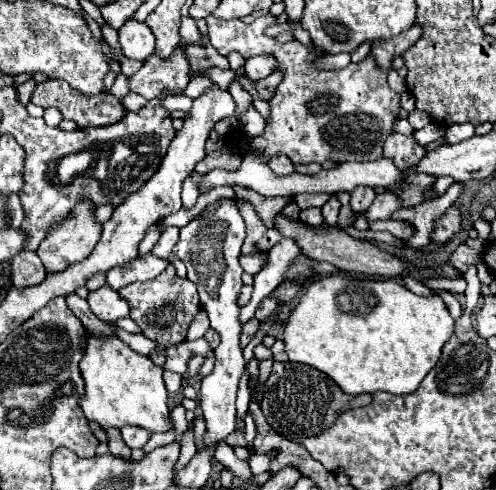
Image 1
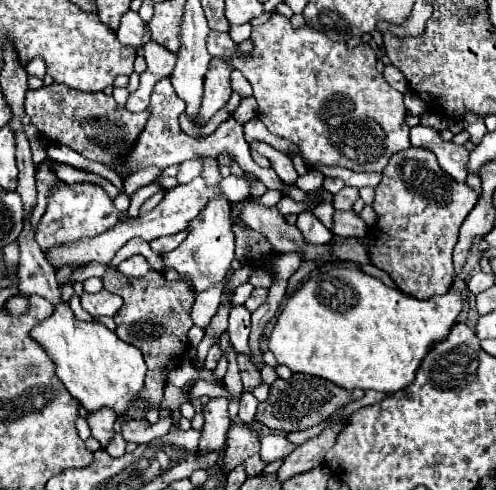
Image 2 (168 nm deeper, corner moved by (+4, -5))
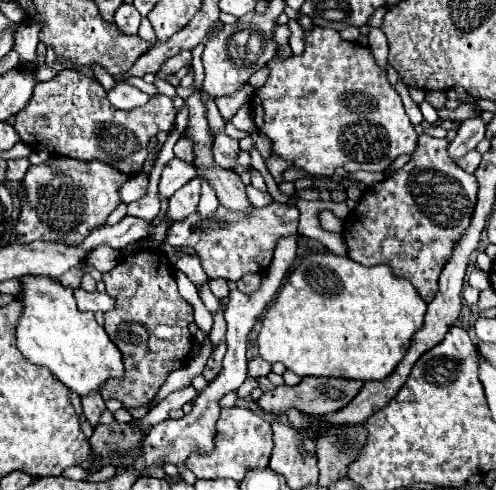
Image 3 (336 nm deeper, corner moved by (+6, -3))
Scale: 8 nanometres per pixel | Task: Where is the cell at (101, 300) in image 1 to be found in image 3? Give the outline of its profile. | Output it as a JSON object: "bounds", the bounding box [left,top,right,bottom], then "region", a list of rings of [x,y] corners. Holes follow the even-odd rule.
{"bounds":[74,289,116,313],"region":[[[76,289],[74,297],[78,301],[78,309],[80,311],[90,311],[90,313],[96,313],[96,311],[106,313],[106,311],[114,309],[114,305],[116,305],[116,301],[108,293],[100,293],[100,291],[88,293],[84,289]]]}

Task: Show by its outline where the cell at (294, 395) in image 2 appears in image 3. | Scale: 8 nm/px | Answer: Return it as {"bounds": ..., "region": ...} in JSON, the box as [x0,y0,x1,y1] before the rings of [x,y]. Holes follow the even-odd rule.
{"bounds":[256,377,362,419],"region":[[[304,377],[294,387],[282,385],[272,391],[266,391],[256,403],[258,403],[260,411],[264,411],[266,415],[274,415],[276,419],[282,419],[288,413],[288,409],[298,409],[304,415],[318,417],[318,415],[326,415],[326,413],[346,407],[360,389],[362,389],[362,383],[356,379],[350,381],[350,379],[334,379],[334,377]]]}

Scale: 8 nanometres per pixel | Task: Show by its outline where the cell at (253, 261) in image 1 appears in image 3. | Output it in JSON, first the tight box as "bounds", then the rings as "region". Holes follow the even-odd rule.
{"bounds":[210,279,230,299],"region":[[[212,279],[212,281],[210,281],[210,291],[212,291],[218,299],[228,297],[228,293],[230,293],[228,281],[226,281],[226,279]]]}

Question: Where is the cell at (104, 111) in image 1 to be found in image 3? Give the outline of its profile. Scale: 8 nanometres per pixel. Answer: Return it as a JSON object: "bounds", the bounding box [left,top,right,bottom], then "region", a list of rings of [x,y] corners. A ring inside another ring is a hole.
{"bounds":[14,69,176,175],"region":[[[66,69],[66,71],[58,73],[56,77],[52,77],[50,81],[34,85],[34,93],[32,93],[30,101],[26,103],[26,107],[16,115],[14,127],[20,135],[20,139],[34,151],[46,149],[52,155],[72,157],[72,159],[80,159],[80,161],[94,159],[100,163],[108,163],[110,167],[114,167],[118,171],[134,175],[134,173],[140,173],[144,167],[144,161],[148,157],[150,139],[156,137],[160,131],[168,131],[168,127],[172,127],[174,115],[176,115],[176,111],[172,111],[172,101],[166,95],[152,95],[146,105],[132,109],[132,111],[120,111],[108,101],[108,95],[98,81],[90,79],[88,75],[84,75],[80,71]]]}

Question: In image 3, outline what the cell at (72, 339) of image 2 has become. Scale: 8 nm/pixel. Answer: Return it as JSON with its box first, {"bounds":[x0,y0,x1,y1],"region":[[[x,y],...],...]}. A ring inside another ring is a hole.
{"bounds":[16,277,124,397],"region":[[[20,277],[22,293],[18,299],[24,303],[24,315],[16,327],[18,349],[34,365],[46,367],[68,389],[80,397],[100,391],[110,377],[124,377],[124,361],[120,349],[110,341],[104,327],[100,327],[92,313],[82,313],[76,307],[72,289],[48,277]]]}

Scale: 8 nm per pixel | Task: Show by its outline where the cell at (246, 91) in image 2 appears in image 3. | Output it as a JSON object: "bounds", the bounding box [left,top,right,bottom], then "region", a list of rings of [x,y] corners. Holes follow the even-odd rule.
{"bounds":[216,83,252,121],"region":[[[244,83],[236,93],[232,93],[232,95],[228,95],[228,97],[220,97],[218,101],[216,101],[216,105],[218,105],[218,109],[220,109],[220,115],[228,121],[244,103],[248,103],[248,97],[252,95],[252,85],[250,83]]]}

